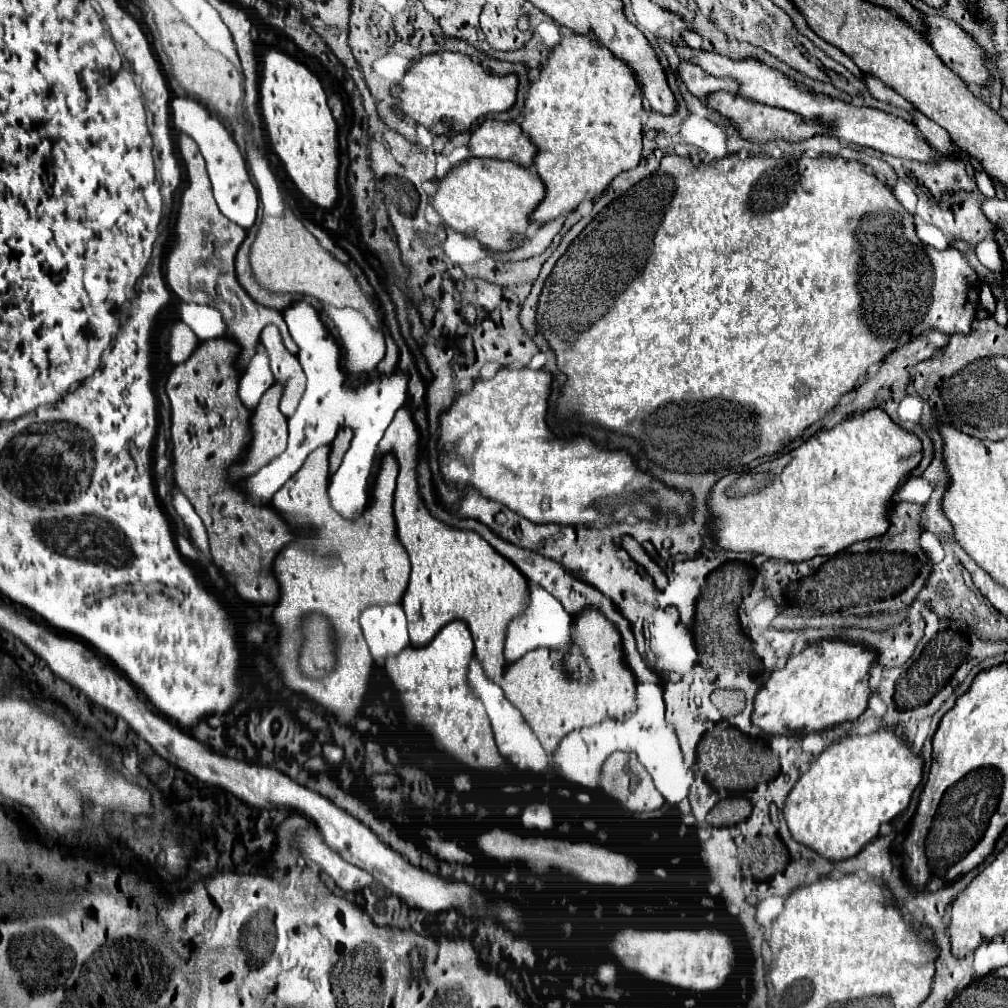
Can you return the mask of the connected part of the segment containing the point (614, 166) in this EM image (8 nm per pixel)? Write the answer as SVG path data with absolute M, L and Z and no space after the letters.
M568 33L550 51L540 77L530 83L524 107L522 107L522 131L530 137L536 147L534 171L544 183L546 195L538 203L538 209L530 213L530 223L550 223L560 215L574 211L582 201L594 201L610 181L622 173L630 171L640 163L642 155L642 123L640 123L642 95L634 81L632 71L616 59L606 47L594 45L588 37Z

